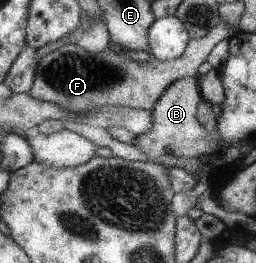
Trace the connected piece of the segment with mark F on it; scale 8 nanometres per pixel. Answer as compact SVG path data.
M221 20L208 35L192 39L179 58L167 62L159 60L155 55L151 56L149 62L138 62L131 57L125 58L117 54L110 46L103 52L93 54L77 43L67 43L40 59L30 93L37 100L53 102L69 112L97 110L101 106L121 106L151 112L176 80L197 77L199 66L207 60L211 50L225 38L234 41L229 24Z

